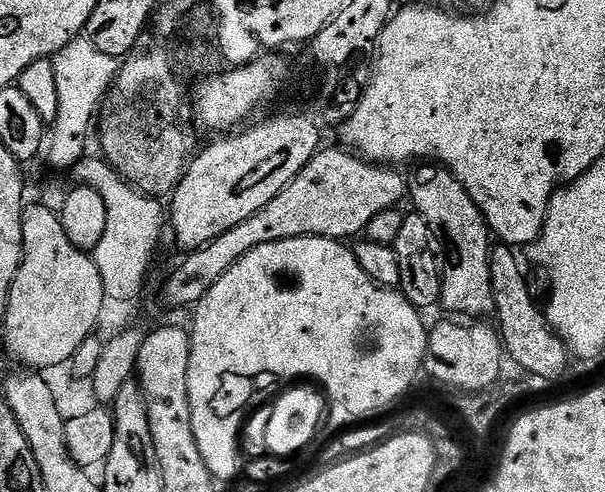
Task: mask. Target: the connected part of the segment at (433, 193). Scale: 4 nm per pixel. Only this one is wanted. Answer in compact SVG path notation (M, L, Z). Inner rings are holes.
M421 165L417 172L414 173L413 179L412 175L411 178L408 180L407 183L407 199L408 202L413 202L412 210L416 212L416 214L421 215L427 221L427 225L429 226L429 233L430 236L434 240L441 239L441 243L443 246L449 250L449 260L444 260L443 263L443 270L441 273L441 302L440 306L442 308L446 307L449 312L452 313L454 316L457 317L489 317L494 314L493 310L493 294L491 293L491 269L489 268L489 253L491 250L491 242L489 243L489 239L491 240L491 232L489 230L489 226L485 223L485 218L483 217L483 213L481 210L477 208L475 205L475 201L471 201L471 193L467 193L467 189L463 189L463 185L461 182L454 177L453 174L450 173L446 167L440 165Z

